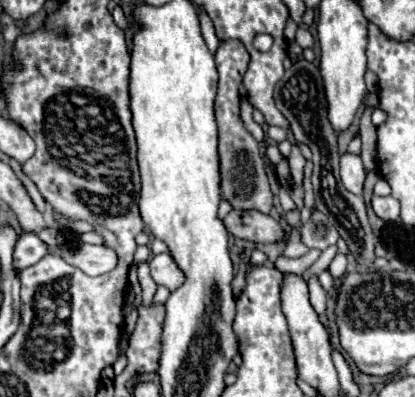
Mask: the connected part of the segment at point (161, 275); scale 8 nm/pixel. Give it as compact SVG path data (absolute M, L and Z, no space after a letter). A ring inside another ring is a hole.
M156 254L148 260L152 278L156 284L162 284L170 290L176 290L180 284L184 284L184 272L180 272L178 264L170 254Z

